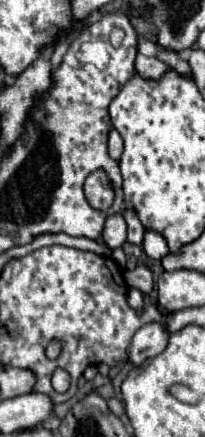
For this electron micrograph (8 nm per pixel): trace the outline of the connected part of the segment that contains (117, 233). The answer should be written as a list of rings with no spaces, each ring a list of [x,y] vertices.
[[[109,215],[105,221],[105,229],[103,229],[103,241],[109,249],[117,249],[125,243],[127,239],[127,225],[123,215]]]

